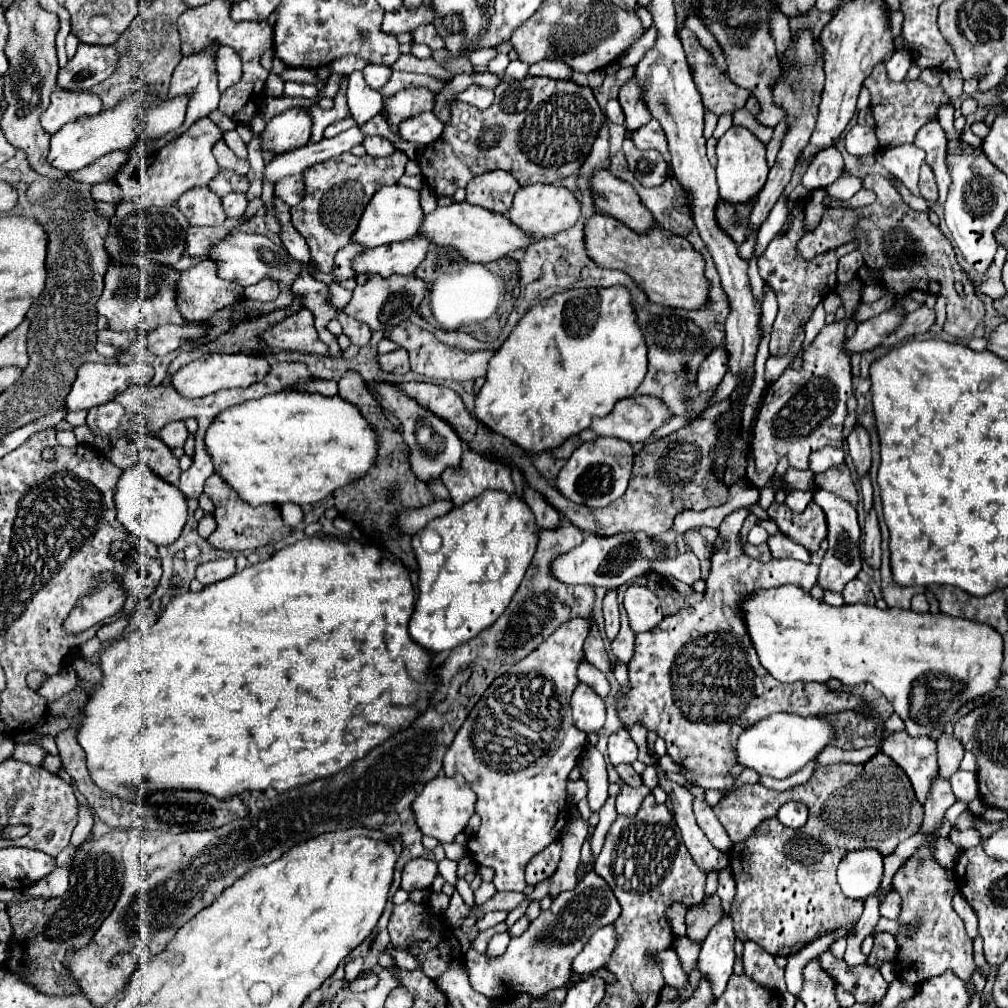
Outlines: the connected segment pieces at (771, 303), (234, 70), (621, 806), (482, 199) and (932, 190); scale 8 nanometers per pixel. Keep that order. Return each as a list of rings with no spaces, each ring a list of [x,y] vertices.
[[[767,282],[763,286],[763,292],[765,292],[765,296],[763,296],[763,302],[761,302],[761,310],[763,310],[761,322],[763,322],[765,328],[771,328],[773,320],[775,320],[775,314],[777,314],[777,300],[775,300],[773,288]]]
[[[221,46],[217,52],[217,74],[219,74],[219,88],[221,92],[229,86],[233,86],[239,78],[241,78],[241,62],[239,56],[235,54],[235,50],[231,50],[229,46]]]
[[[623,786],[617,796],[617,814],[635,814],[635,810],[639,810],[639,802],[643,802],[643,798],[649,792],[651,790],[647,786],[639,786],[639,788]]]
[[[495,170],[491,174],[473,178],[467,184],[465,202],[487,208],[497,214],[507,214],[517,190],[519,190],[519,184],[515,182],[515,178],[511,178],[503,170]]]
[[[927,164],[921,166],[921,176],[919,176],[919,194],[927,202],[935,204],[937,198],[937,186],[935,186],[935,176],[931,174],[931,168]]]

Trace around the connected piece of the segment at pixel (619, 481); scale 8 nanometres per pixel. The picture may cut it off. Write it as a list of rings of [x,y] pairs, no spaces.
[[[597,438],[593,442],[583,442],[559,470],[555,488],[571,502],[585,504],[591,508],[609,506],[613,500],[623,496],[633,466],[633,450],[627,442],[619,438]]]

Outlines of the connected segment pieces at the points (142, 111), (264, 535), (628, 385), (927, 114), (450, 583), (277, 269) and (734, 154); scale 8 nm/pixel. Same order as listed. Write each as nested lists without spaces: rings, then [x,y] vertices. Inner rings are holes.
[[[133,94],[131,98],[119,102],[119,106],[105,110],[95,118],[81,118],[79,122],[71,122],[61,130],[57,130],[51,136],[51,150],[47,160],[57,170],[77,172],[109,152],[115,150],[129,152],[133,144],[139,142],[141,134],[155,134],[155,138],[159,138],[169,130],[173,130],[175,126],[181,126],[185,104],[187,102],[183,102],[183,98],[175,98],[175,102],[167,102],[167,100],[155,100],[153,96],[147,94]]]
[[[213,474],[209,478],[209,498],[215,504],[215,520],[217,520],[217,530],[207,538],[211,542],[211,546],[219,548],[219,550],[257,550],[259,546],[271,544],[271,542],[279,542],[285,540],[287,536],[291,536],[291,528],[283,522],[281,512],[277,506],[243,506],[243,502],[239,502],[237,494],[217,476]]]
[[[623,288],[565,290],[535,304],[513,328],[489,360],[485,384],[475,398],[473,416],[489,430],[509,438],[529,454],[559,448],[569,436],[591,426],[591,418],[607,416],[615,402],[633,396],[647,374],[647,346],[635,324],[631,296]]]
[[[877,64],[873,72],[865,78],[863,86],[871,94],[871,114],[875,118],[875,134],[879,140],[879,148],[887,150],[893,146],[903,144],[903,138],[915,138],[921,126],[925,126],[931,120],[937,120],[939,106],[951,104],[949,96],[943,92],[941,86],[927,86],[921,80],[911,82],[891,82],[885,70],[885,64]]]
[[[483,494],[483,498],[467,502],[467,506],[459,510],[453,508],[445,516],[431,520],[418,536],[411,538],[419,564],[419,594],[409,622],[409,636],[413,642],[417,642],[423,650],[439,654],[469,642],[481,630],[489,628],[509,606],[515,590],[519,588],[519,582],[531,562],[531,554],[535,554],[537,536],[539,532],[533,512],[523,500],[519,500],[519,496],[503,498],[503,494]]]
[[[233,232],[227,234],[225,238],[221,238],[219,242],[215,242],[211,246],[211,250],[207,252],[209,260],[215,262],[217,266],[217,276],[227,280],[227,282],[235,282],[239,286],[251,286],[257,284],[261,278],[269,276],[277,282],[285,282],[285,284],[293,284],[293,280],[297,278],[301,264],[295,262],[287,250],[279,244],[275,244],[271,238],[261,236],[261,234],[251,234],[251,232]]]
[[[743,126],[729,128],[723,138],[717,144],[717,184],[719,184],[719,196],[721,200],[737,206],[737,204],[749,204],[763,188],[769,166],[765,162],[765,146],[757,140],[753,132],[749,132]]]

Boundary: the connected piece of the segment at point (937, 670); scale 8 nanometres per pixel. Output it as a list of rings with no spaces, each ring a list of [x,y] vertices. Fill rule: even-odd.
[[[785,584],[785,586],[769,588],[769,590],[753,590],[751,594],[745,596],[745,602],[741,604],[741,612],[743,612],[743,620],[745,620],[747,634],[751,638],[751,644],[757,650],[759,662],[775,680],[793,684],[793,682],[827,682],[831,678],[837,678],[847,686],[871,682],[879,692],[885,694],[885,698],[893,704],[895,712],[905,720],[905,732],[911,736],[927,736],[931,730],[935,730],[935,726],[943,728],[967,700],[973,700],[977,696],[983,696],[983,694],[995,690],[997,678],[1001,676],[999,664],[1001,664],[1001,656],[1003,656],[1003,640],[999,638],[999,634],[995,630],[991,630],[991,626],[965,622],[965,618],[947,618],[945,614],[929,614],[929,612],[915,614],[913,610],[895,610],[895,608],[879,610],[877,606],[867,606],[867,604],[843,604],[843,606],[835,608],[835,606],[829,606],[825,600],[815,600],[809,592],[803,592],[797,584]]]

